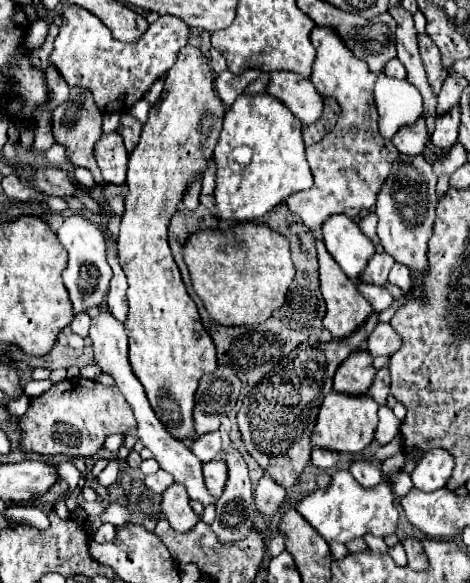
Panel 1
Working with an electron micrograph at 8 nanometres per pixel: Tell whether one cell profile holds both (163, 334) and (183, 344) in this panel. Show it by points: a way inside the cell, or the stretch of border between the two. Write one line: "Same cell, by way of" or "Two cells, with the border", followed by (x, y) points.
Same cell, by way of (173, 341)

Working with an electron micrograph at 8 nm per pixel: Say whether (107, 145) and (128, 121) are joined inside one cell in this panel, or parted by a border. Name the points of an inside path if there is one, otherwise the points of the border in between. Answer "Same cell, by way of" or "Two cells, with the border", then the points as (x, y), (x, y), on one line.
Two cells, with the border (116, 132), (120, 134), (120, 136), (122, 137), (124, 146), (126, 147), (126, 150), (129, 153)

